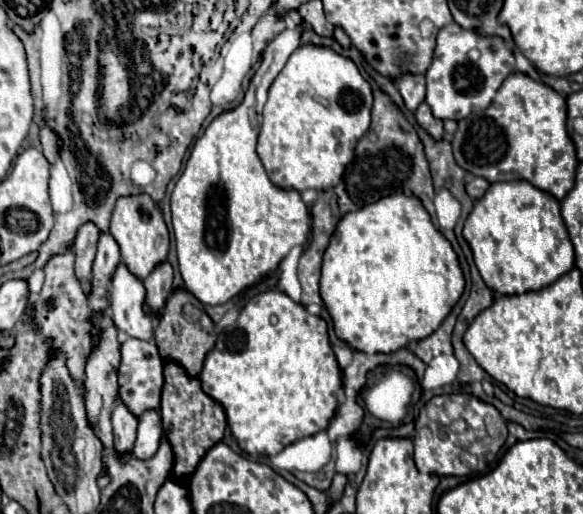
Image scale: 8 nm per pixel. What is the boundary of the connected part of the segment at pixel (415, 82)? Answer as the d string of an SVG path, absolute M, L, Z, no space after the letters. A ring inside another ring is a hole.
M405 73L397 79L397 87L403 95L407 109L415 111L419 107L419 103L423 103L423 99L425 99L425 75Z

